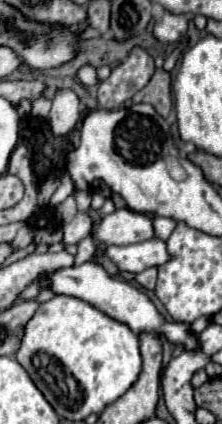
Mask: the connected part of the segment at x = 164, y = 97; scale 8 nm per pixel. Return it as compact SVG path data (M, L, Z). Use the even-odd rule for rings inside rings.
M157 69L151 77L151 81L133 95L133 103L151 103L159 115L169 117L173 99L171 99L171 77L167 71Z

